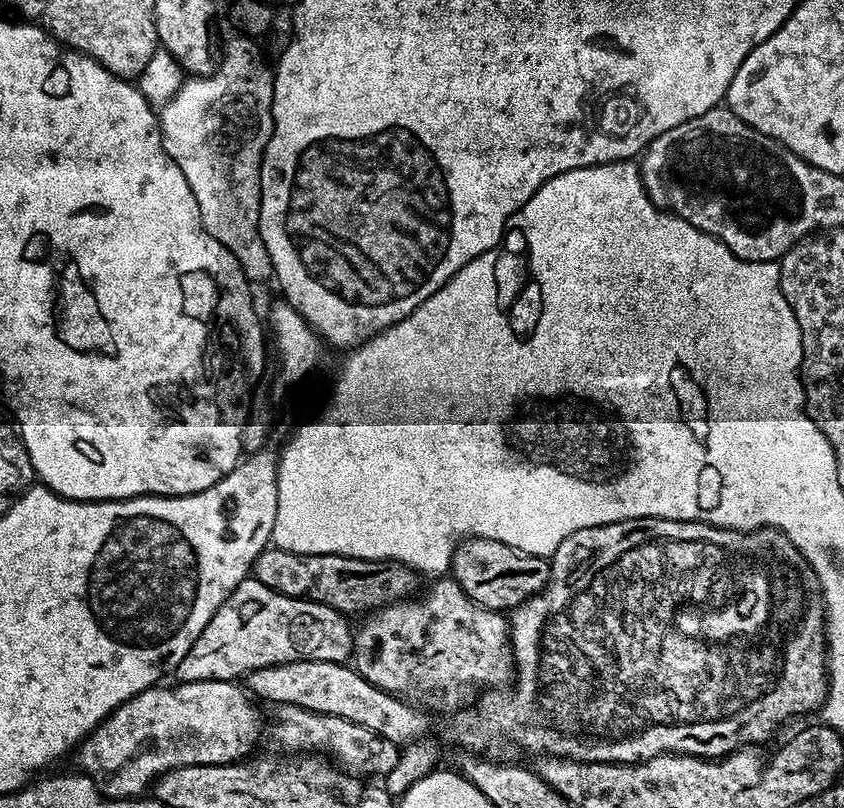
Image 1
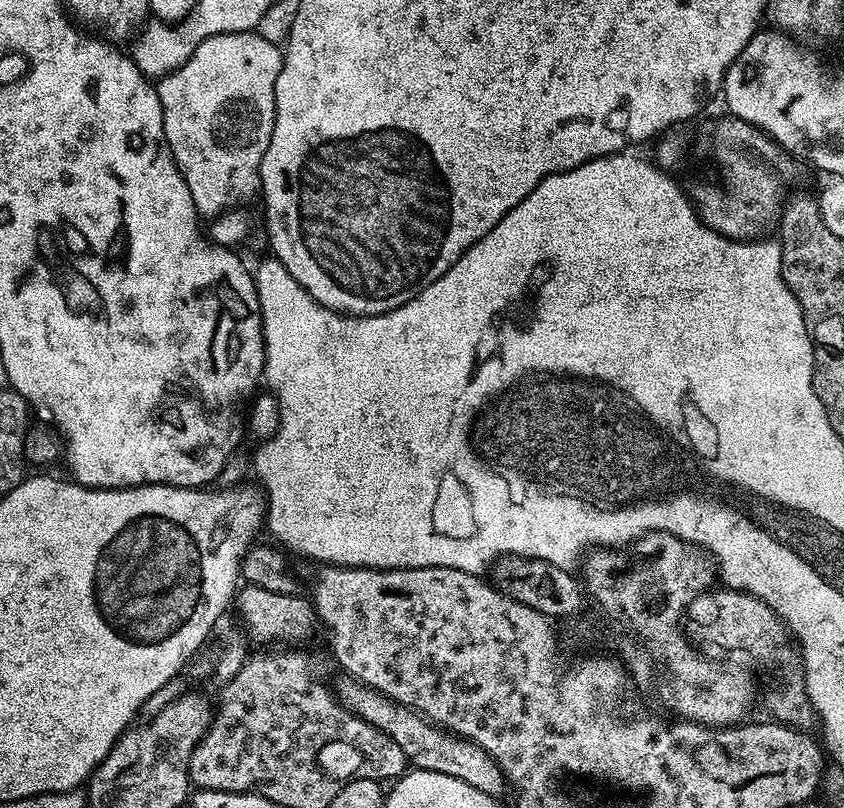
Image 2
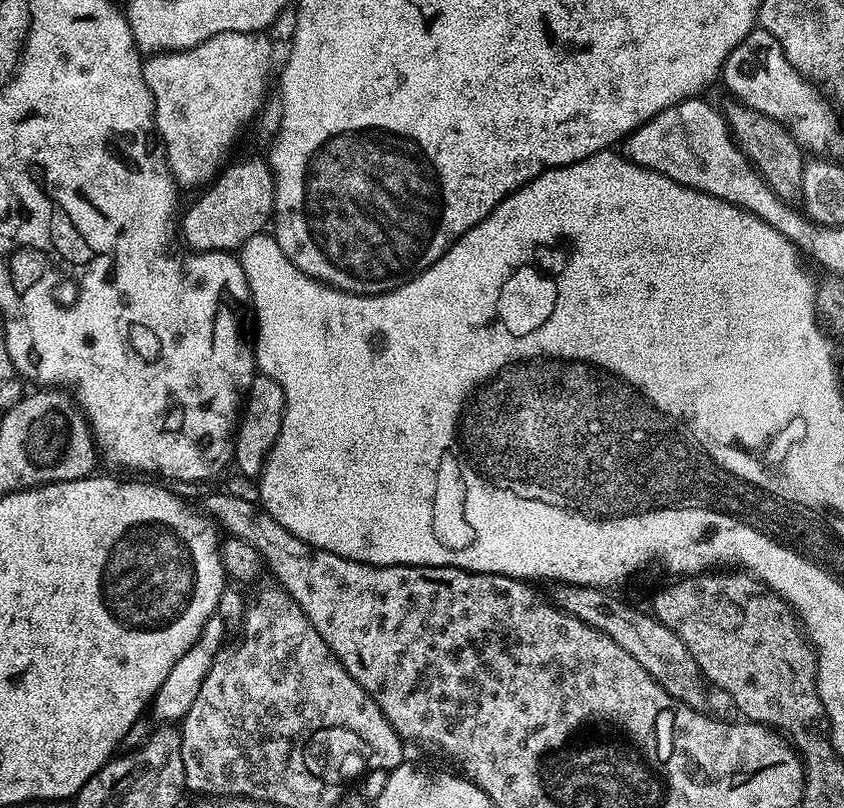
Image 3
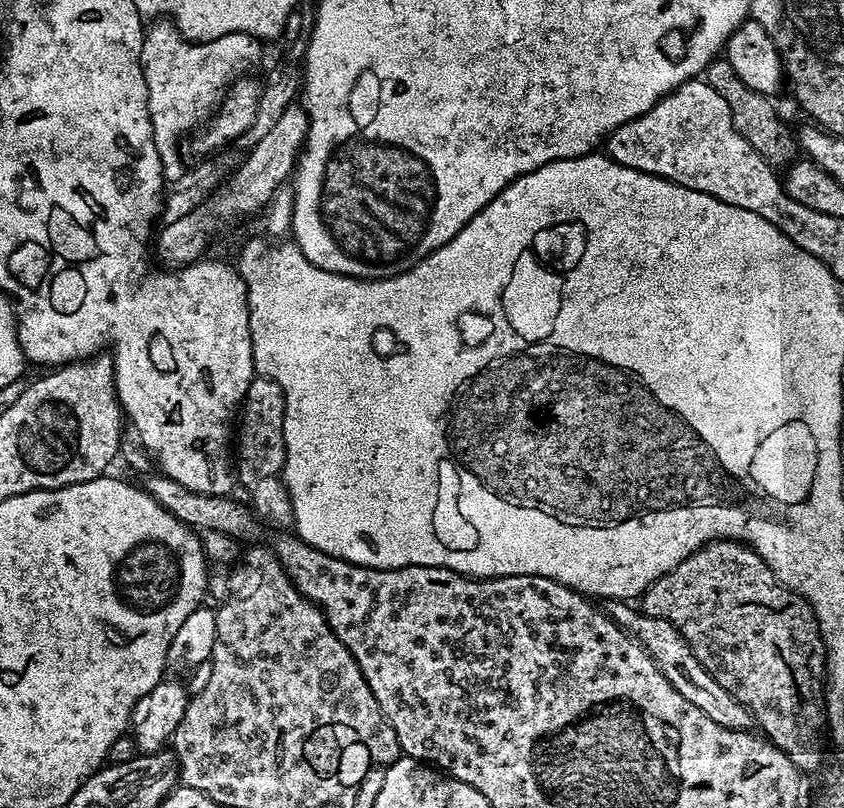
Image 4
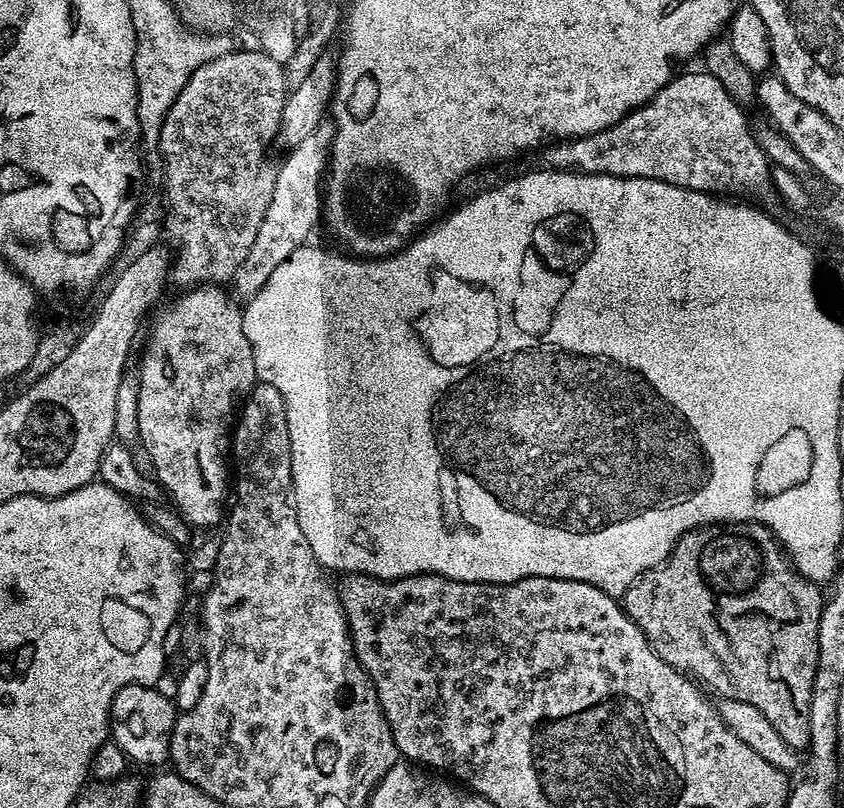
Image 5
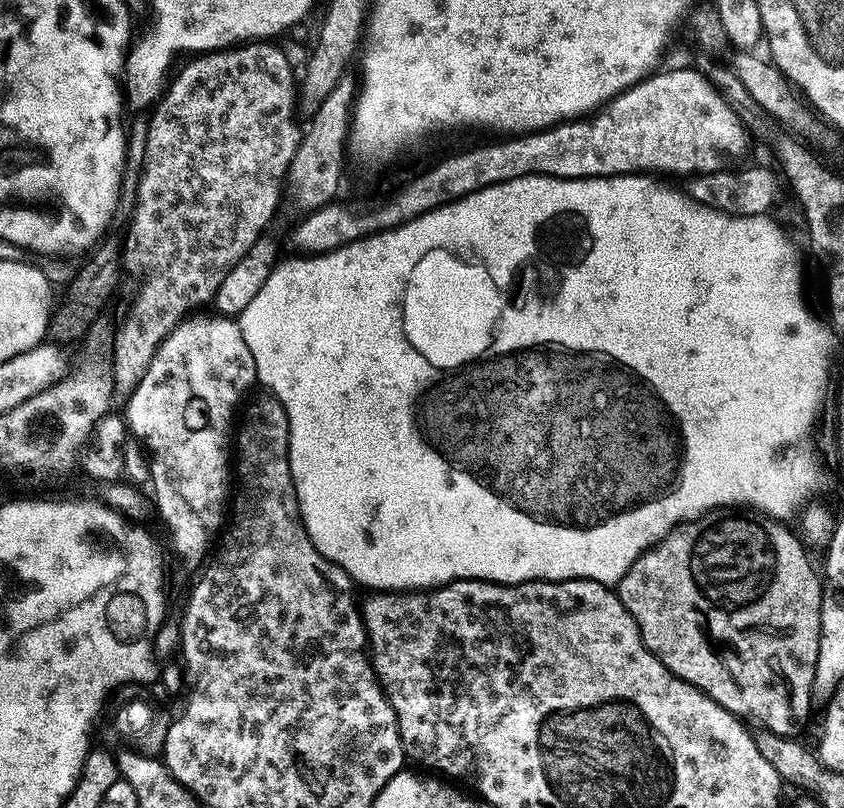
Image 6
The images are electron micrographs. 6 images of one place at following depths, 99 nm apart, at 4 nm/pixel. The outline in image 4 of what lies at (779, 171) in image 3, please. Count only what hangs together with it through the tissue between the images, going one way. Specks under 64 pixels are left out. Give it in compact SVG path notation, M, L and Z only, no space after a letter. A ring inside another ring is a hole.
M717 58L709 62L702 76L710 86L714 86L714 90L718 90L718 94L722 94L722 98L726 100L726 106L730 106L734 126L746 138L746 142L750 142L750 146L754 146L754 150L758 150L758 154L762 154L762 158L773 168L783 169L797 159L797 137L784 125L783 118L776 113L776 108L772 105L773 101L761 92L750 90L750 86L746 86L746 82L738 78L734 66L730 66L727 58Z

